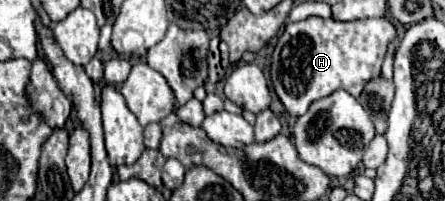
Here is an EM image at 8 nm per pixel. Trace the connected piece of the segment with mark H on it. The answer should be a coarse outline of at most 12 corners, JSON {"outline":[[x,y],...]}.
{"outline":[[386,17],[288,23],[270,79],[292,117],[380,75]]}

